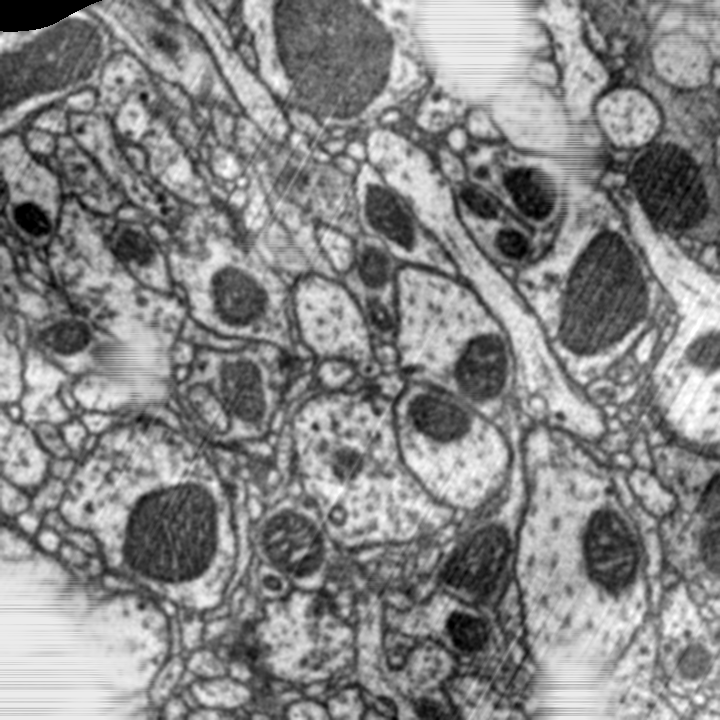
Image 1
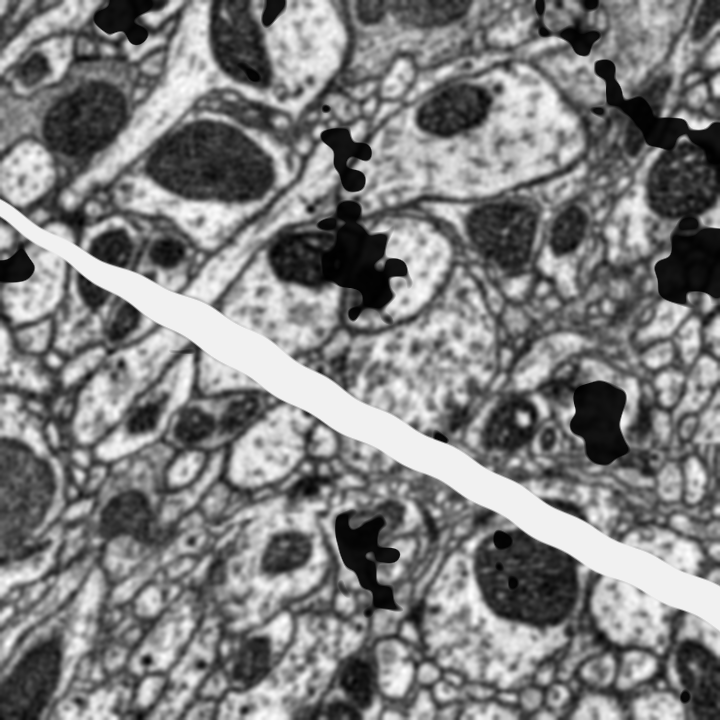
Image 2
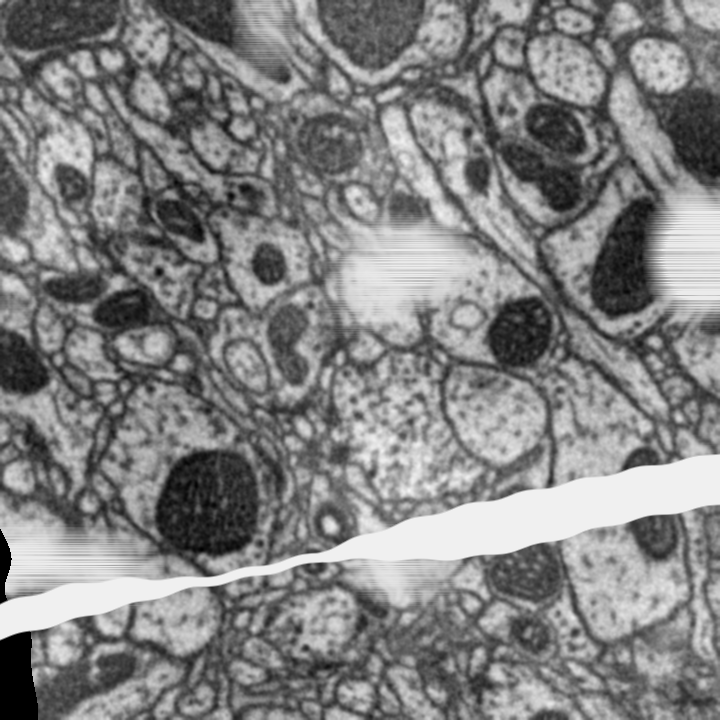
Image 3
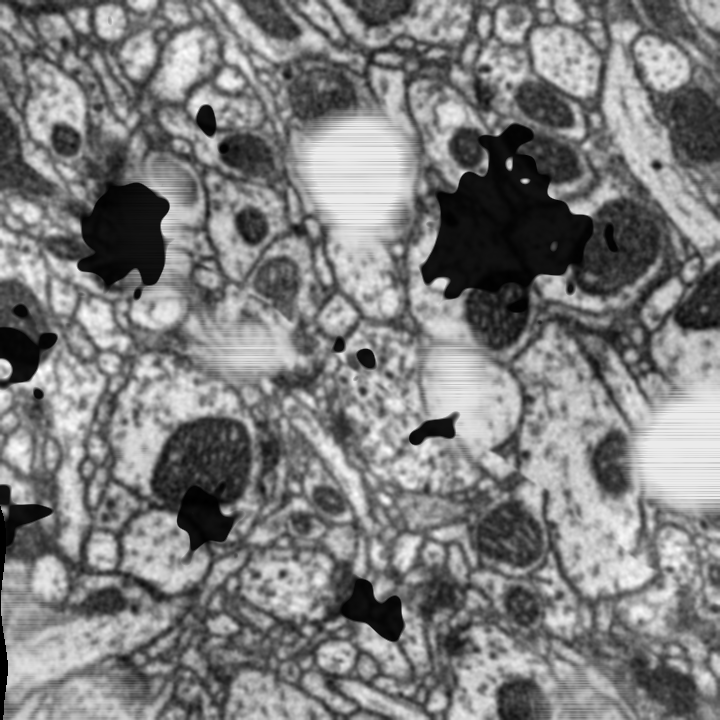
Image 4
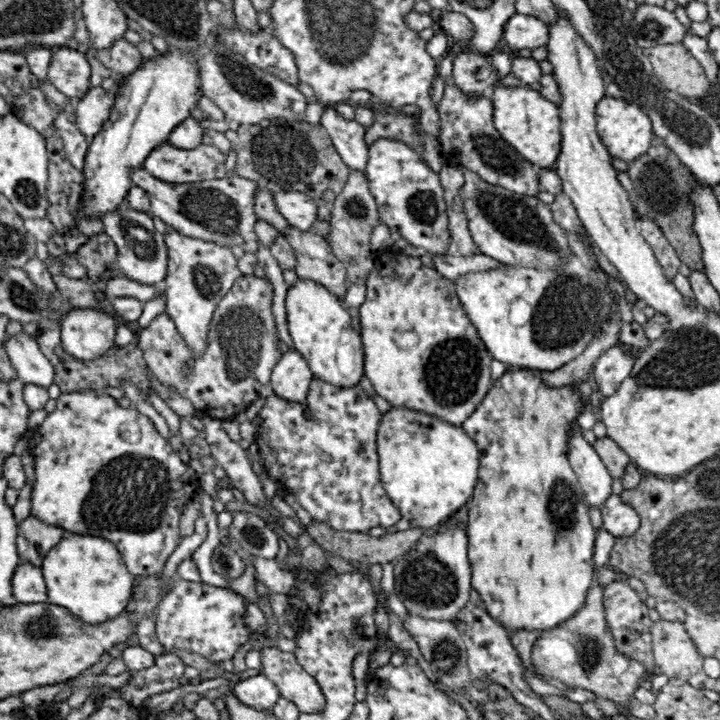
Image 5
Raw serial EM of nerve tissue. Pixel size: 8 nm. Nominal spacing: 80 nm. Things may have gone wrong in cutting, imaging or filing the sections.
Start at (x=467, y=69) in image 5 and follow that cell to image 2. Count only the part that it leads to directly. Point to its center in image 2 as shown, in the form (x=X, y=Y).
(x=35, y=339)

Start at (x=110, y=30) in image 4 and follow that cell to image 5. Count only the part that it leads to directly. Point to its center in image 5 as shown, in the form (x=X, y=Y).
(x=68, y=71)

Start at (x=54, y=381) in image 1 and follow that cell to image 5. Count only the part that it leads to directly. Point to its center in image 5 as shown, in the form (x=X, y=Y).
(x=31, y=367)

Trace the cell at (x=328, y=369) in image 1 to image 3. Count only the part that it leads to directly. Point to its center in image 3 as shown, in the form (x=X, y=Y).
(x=365, y=349)

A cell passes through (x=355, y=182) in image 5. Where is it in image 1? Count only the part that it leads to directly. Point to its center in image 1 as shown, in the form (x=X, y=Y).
(x=371, y=279)

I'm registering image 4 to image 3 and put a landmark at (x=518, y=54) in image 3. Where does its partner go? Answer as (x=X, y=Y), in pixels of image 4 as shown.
(x=518, y=38)

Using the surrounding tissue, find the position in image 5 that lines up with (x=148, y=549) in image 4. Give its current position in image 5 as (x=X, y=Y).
(x=69, y=579)

